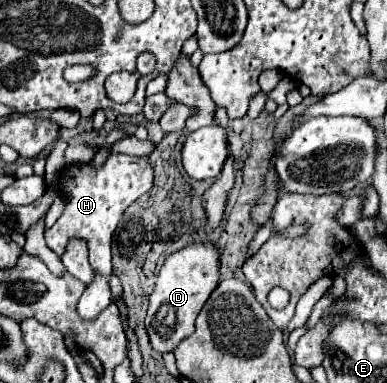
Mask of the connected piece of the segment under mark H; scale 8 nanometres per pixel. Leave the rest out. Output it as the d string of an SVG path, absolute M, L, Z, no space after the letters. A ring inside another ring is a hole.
M110 155L100 169L94 169L90 163L80 163L80 165L68 165L66 169L60 171L60 175L62 175L62 187L66 191L66 209L62 217L54 223L54 227L46 231L46 243L56 255L62 255L68 239L82 237L88 241L89 262L96 276L80 297L76 313L84 321L94 321L112 302L109 286L112 277L112 255L110 255L112 235L126 207L134 203L140 195L150 191L154 171L150 167L150 161L144 157Z

